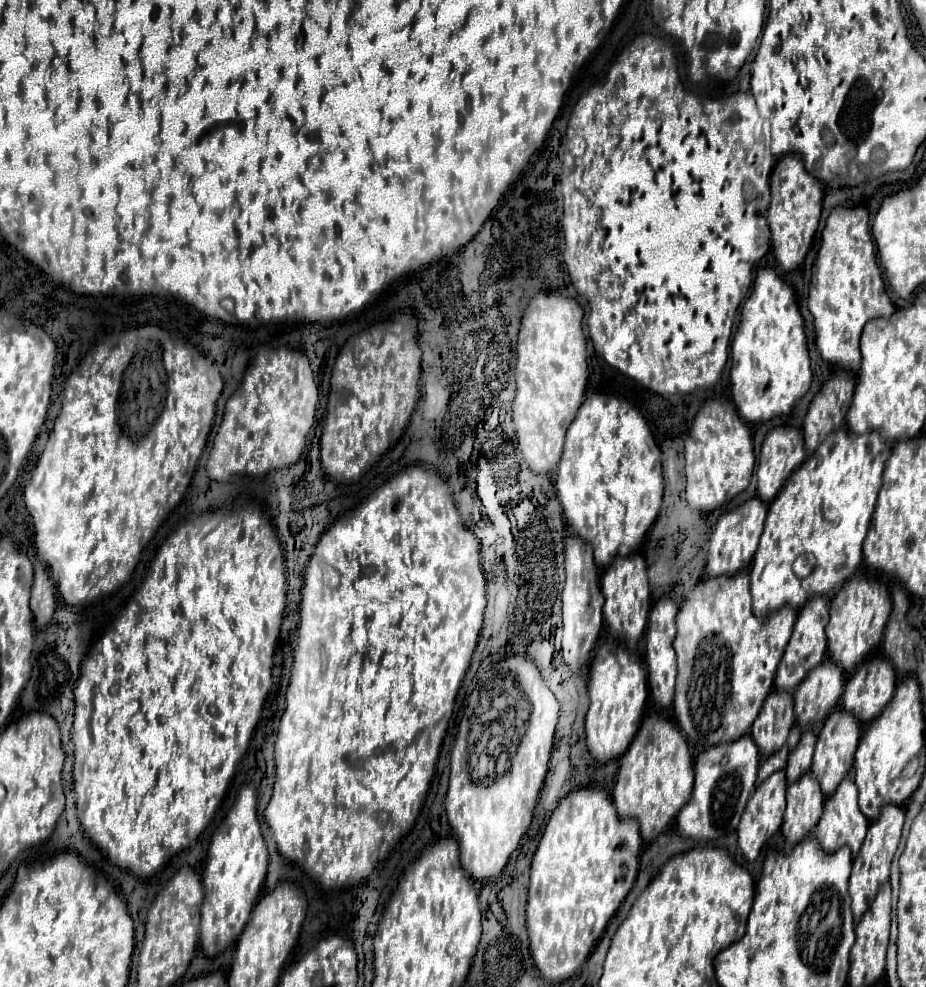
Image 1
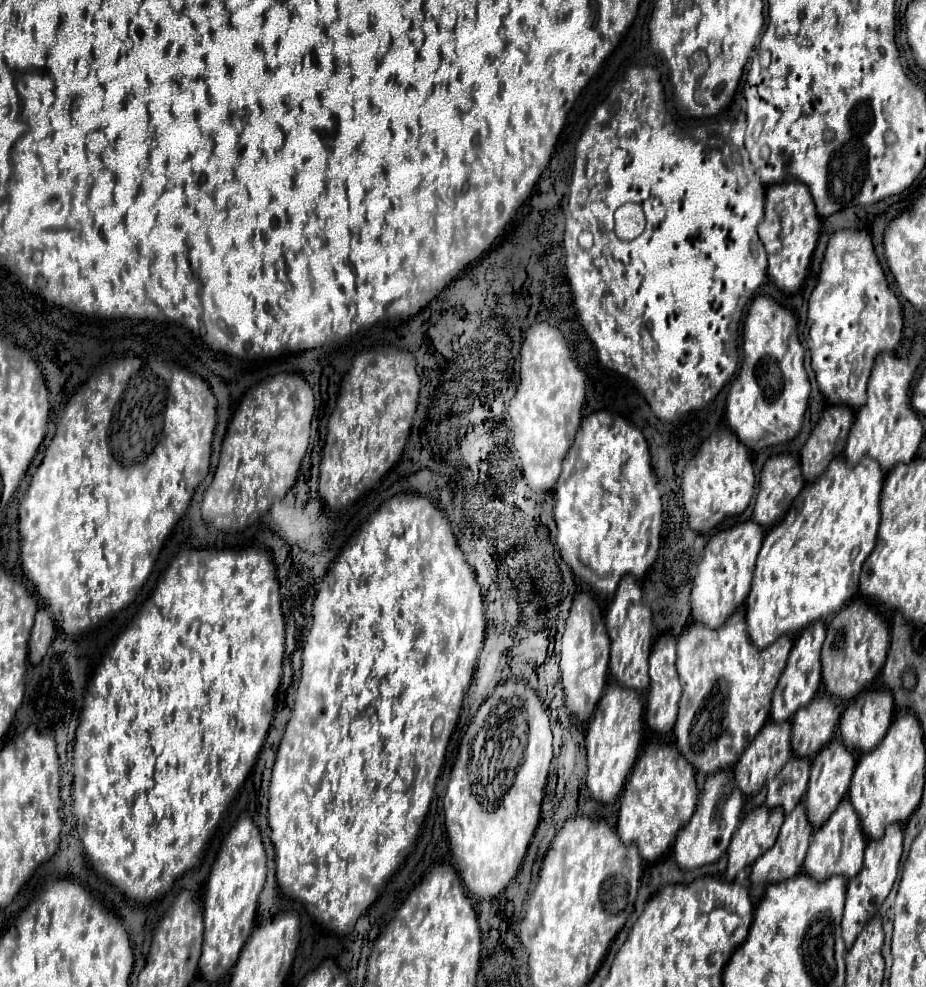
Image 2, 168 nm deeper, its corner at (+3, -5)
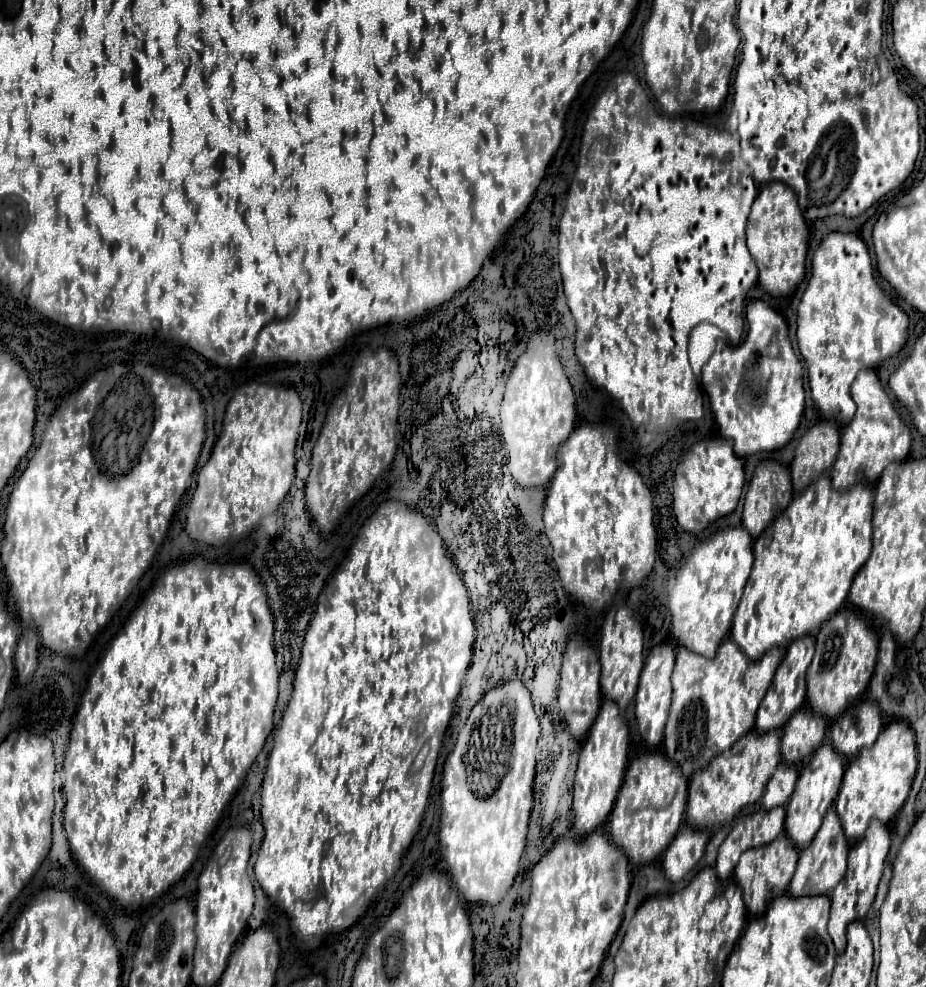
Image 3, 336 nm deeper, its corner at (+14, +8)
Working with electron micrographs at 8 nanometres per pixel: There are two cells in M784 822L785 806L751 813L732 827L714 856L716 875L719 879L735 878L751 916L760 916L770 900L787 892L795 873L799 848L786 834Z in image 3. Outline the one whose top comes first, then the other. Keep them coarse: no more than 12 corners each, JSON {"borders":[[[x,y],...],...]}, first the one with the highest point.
{"borders":[[[785,806],[736,823],[715,855],[728,879],[747,849],[785,832]],[[786,832],[742,853],[732,877],[749,915],[787,892],[799,848]]]}

